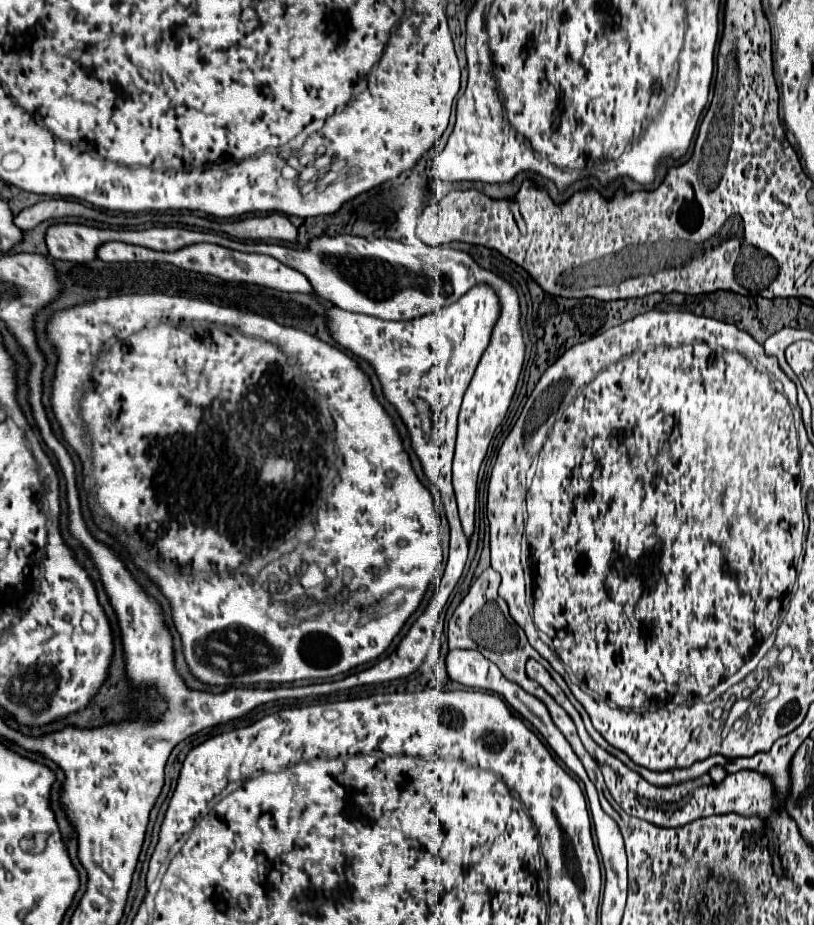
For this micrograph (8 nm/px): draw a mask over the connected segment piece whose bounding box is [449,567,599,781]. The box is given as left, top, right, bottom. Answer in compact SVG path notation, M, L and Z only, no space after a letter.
M491 567L477 577L477 581L471 585L469 593L467 593L465 599L459 603L459 607L455 609L455 613L453 613L451 621L449 621L449 649L477 649L477 651L483 653L489 661L493 661L509 681L521 685L527 693L537 695L537 697L545 703L545 707L549 709L549 715L551 715L553 723L557 725L557 729L559 729L559 731L565 735L565 739L571 743L575 755L577 755L581 763L583 763L583 767L585 767L585 771L587 771L590 780L593 779L593 781L597 781L597 779L599 779L599 765L597 765L595 759L585 751L585 747L583 747L583 743L581 743L581 739L579 739L579 735L577 735L577 731L575 731L575 725L573 725L571 717L567 715L567 711L565 711L561 705L557 705L555 699L553 699L549 693L545 693L545 691L539 687L537 681L531 681L531 679L527 677L527 673L513 673L513 665L525 665L527 659L531 657L533 649L531 649L531 645L529 645L523 629L521 629L521 627L513 621L513 617L509 615L509 607L505 605L505 601L499 599L499 595L497 595L499 583L501 583L501 575L499 575L495 569L491 569Z

